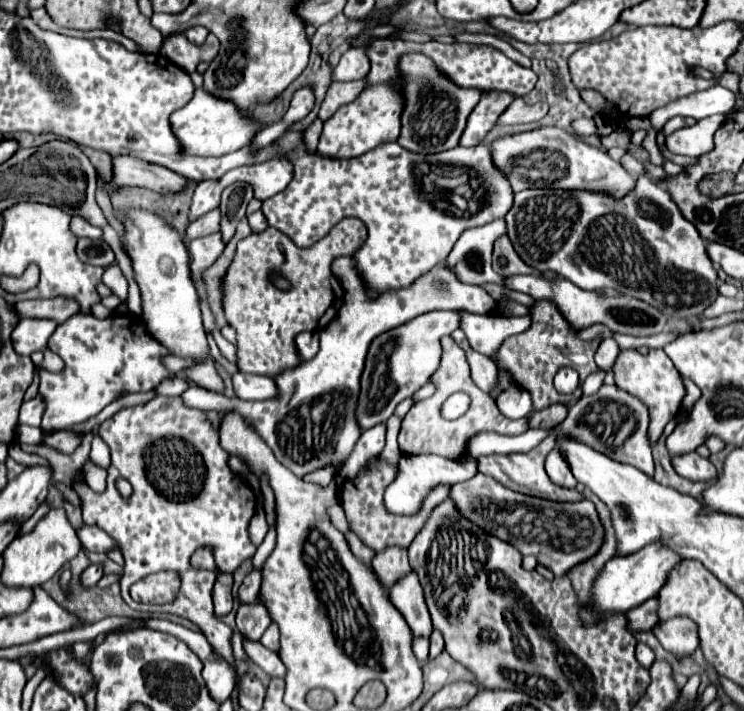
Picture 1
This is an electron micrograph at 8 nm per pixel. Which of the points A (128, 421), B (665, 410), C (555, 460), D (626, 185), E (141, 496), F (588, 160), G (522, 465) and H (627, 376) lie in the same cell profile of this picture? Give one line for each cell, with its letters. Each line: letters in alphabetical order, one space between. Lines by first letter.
A E
B H
C
D F
G

